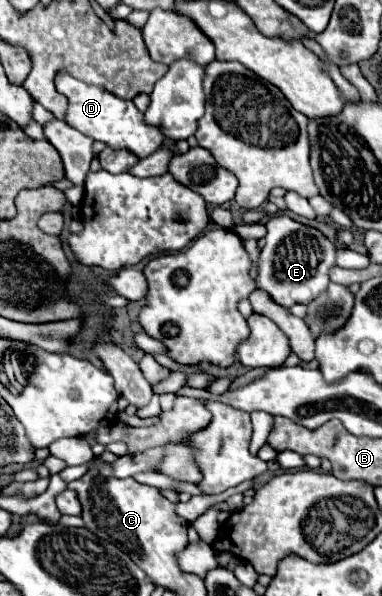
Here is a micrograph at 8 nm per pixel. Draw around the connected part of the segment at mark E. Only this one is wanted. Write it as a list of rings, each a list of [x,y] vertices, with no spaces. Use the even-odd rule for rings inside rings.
[[[277,214],[277,216],[269,218],[269,222],[267,222],[265,240],[267,240],[267,244],[261,250],[259,266],[257,266],[257,288],[265,290],[273,298],[273,302],[277,302],[279,306],[291,308],[293,304],[309,304],[313,298],[317,298],[321,292],[327,290],[329,268],[335,266],[335,246],[319,230],[303,226],[285,214]]]

